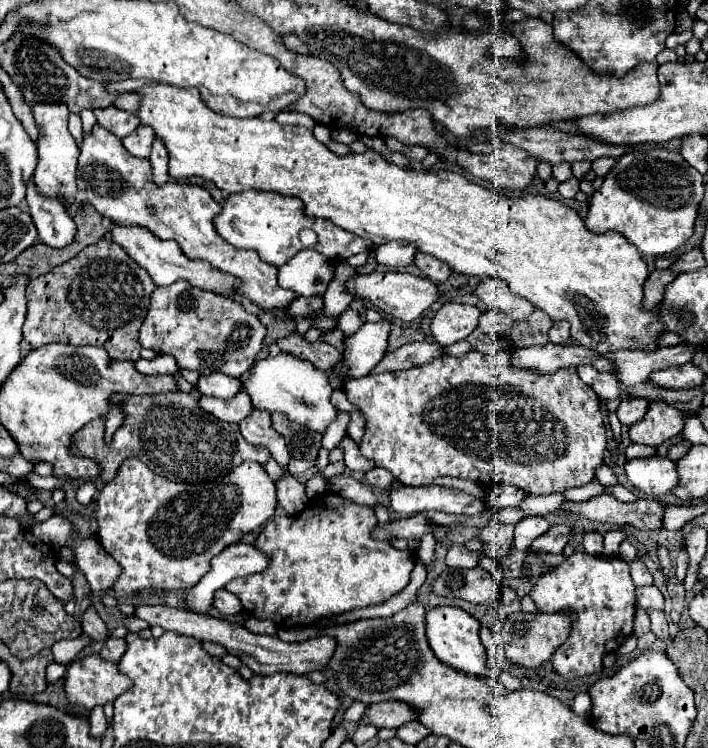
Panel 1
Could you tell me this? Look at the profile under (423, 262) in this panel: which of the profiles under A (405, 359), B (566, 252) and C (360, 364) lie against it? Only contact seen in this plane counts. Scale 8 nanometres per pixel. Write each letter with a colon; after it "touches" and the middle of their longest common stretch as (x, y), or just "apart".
A: apart
B: touches (437, 258)
C: apart

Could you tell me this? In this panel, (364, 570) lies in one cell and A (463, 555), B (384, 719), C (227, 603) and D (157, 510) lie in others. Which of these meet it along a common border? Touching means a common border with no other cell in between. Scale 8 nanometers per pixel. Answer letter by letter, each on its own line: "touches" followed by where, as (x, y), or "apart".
A: apart
B: apart
C: touches (236, 596)
D: touches (265, 522)

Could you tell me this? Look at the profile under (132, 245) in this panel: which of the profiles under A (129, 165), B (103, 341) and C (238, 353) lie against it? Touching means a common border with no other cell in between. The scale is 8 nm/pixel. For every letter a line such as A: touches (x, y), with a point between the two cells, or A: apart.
A: touches (181, 250)
B: touches (132, 259)
C: touches (197, 288)

